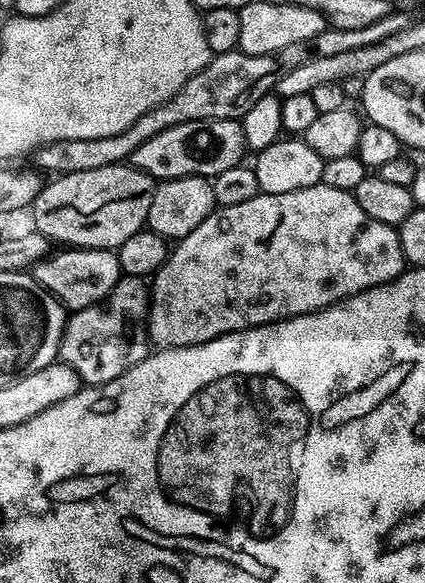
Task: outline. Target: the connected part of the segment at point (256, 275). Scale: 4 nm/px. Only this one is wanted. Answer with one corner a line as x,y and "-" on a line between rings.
323,183
311,185
298,191
285,193
257,193
254,199
246,199
246,203
221,205
190,235
179,238
180,245
169,252
163,266
157,270
150,281
150,310
148,312
148,333
151,340
160,347
175,347
178,345
201,345
210,339
220,337
223,333
236,333
239,329
252,329
256,325
269,325
271,321
284,321
287,317
297,317
303,313
317,313
327,305
335,305
346,297
353,297
363,289
375,285
384,285
400,276
406,268
402,243
399,232
386,223
378,223
378,219
370,219
362,207
358,207
355,196
349,190
330,187

